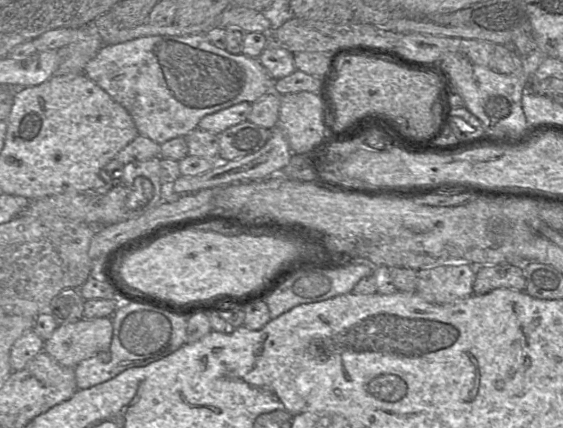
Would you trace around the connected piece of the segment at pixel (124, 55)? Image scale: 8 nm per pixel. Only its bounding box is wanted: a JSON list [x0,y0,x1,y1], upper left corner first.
[84,34,274,145]

